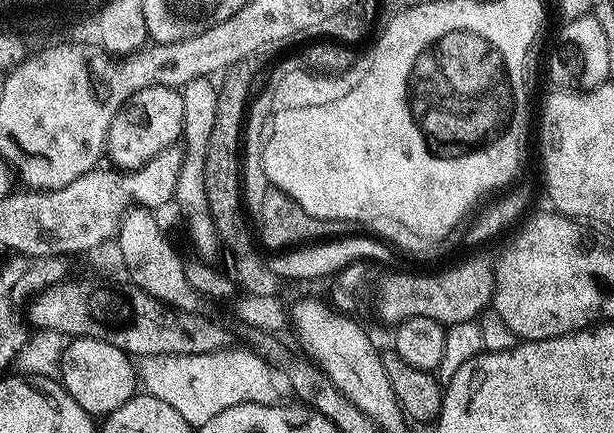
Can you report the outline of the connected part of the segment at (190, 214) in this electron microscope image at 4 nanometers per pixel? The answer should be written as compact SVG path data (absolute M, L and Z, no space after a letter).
M197 78L181 87L180 93L184 100L184 120L180 139L182 163L176 180L173 205L178 206L178 214L186 225L186 234L194 241L195 248L202 254L214 254L220 250L220 242L212 220L212 212L208 208L208 192L204 188L204 160L208 152L208 136L212 136L212 124L216 124L218 87L210 78Z

